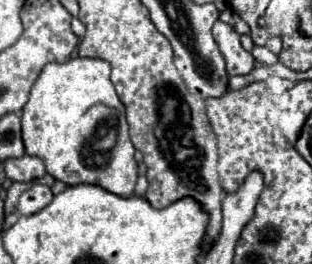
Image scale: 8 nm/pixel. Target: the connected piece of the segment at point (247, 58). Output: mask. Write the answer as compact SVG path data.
M217 20L213 26L213 38L227 62L229 76L247 76L253 70L255 60L251 52L243 50L239 42L239 34L229 24Z

